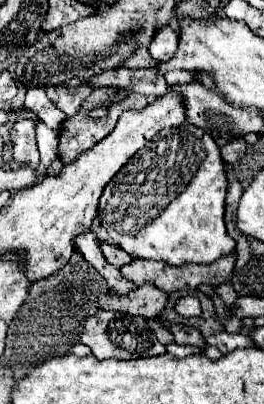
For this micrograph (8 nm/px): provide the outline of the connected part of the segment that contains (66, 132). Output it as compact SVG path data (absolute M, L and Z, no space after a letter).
M97 88L97 90L93 90L93 94L83 102L83 106L81 106L79 112L77 112L75 116L71 116L71 118L65 120L65 124L63 124L61 130L59 130L59 159L64 164L69 164L69 162L72 162L81 152L89 150L89 148L95 146L99 140L103 140L103 138L115 128L115 122L119 120L119 116L123 114L123 110L139 110L139 108L143 108L143 106L149 104L149 98L145 98L145 96L141 96L141 94L131 93L121 102L113 102L112 105L109 105L108 114L105 118L97 118L97 120L95 120L95 118L89 118L89 110L101 106L101 102L105 102L105 100L116 91L114 88Z

